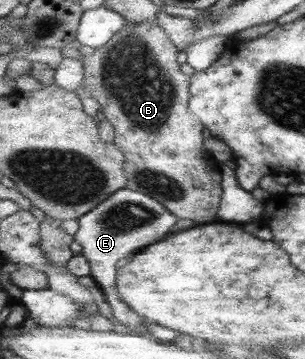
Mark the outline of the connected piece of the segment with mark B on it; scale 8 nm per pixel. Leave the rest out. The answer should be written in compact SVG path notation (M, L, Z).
M128 22L127 26L115 35L115 38L110 40L106 46L96 49L94 53L85 57L85 88L87 92L99 103L103 116L108 119L113 125L116 132L115 144L124 152L126 156L126 164L124 164L124 172L128 175L128 188L136 189L138 192L147 193L148 196L156 198L164 207L176 218L187 218L195 221L198 225L207 225L210 223L219 222L218 211L223 200L223 168L222 164L214 159L212 154L208 152L205 146L205 138L208 135L207 131L200 122L200 119L191 111L191 76L188 76L180 70L178 63L177 46L169 39L167 32L157 22Z

